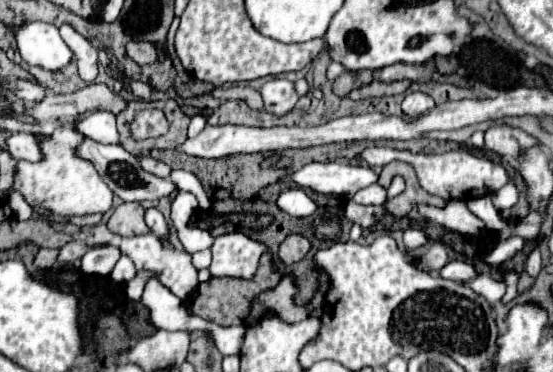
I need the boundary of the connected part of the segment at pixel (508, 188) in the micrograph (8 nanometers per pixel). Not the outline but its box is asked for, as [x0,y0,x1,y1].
[492,182,518,208]

